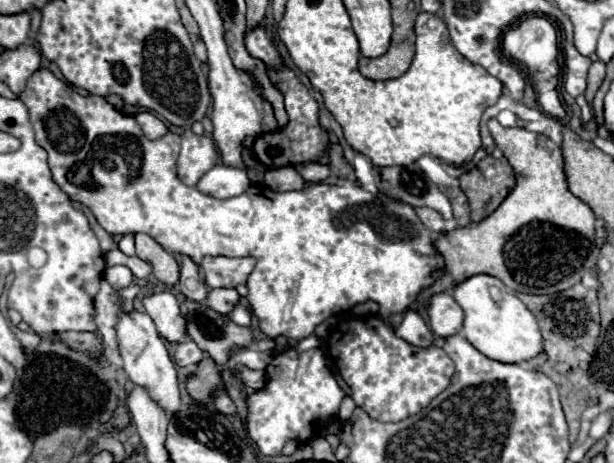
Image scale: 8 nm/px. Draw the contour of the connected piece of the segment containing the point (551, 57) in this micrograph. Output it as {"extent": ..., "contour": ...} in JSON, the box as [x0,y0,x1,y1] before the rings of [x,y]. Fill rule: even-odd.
{"extent":[502,17,564,119],"contour":[[[528,17],[506,31],[502,45],[509,57],[518,61],[520,65],[524,65],[532,73],[534,85],[538,91],[538,103],[540,103],[542,111],[548,113],[550,117],[564,119],[564,107],[562,107],[558,93],[556,93],[556,75],[558,75],[556,55],[559,54],[559,46],[557,33],[554,31],[552,23],[546,17]]]}

